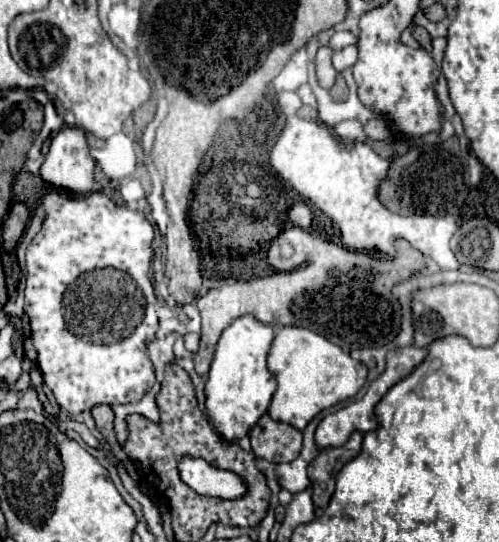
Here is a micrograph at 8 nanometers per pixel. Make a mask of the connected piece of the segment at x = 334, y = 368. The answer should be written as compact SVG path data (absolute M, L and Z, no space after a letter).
M281 327L277 331L267 355L267 367L277 379L277 391L267 413L299 431L323 409L355 397L367 381L367 367L351 359L349 351L303 327Z

